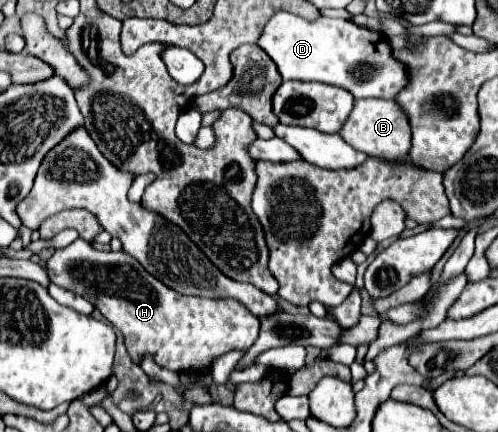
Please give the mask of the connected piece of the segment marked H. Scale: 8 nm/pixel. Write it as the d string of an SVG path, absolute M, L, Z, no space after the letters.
M83 238L57 250L47 262L47 272L53 284L83 294L83 298L91 300L93 306L121 330L127 352L135 364L151 356L167 370L205 374L219 356L231 350L247 350L259 334L259 320L239 300L183 296L153 278L127 252L97 250Z

